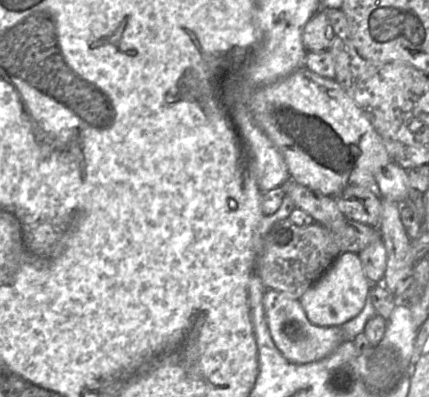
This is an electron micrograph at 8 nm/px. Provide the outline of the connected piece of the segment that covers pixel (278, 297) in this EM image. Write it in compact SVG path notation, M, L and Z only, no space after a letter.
M266 289L263 307L271 338L279 352L291 363L307 364L331 354L342 342L341 327L321 327L306 316L299 299L274 289Z

